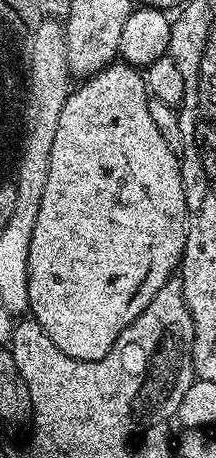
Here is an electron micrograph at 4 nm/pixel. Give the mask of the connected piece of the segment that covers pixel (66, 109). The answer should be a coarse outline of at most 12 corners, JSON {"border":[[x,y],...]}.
{"border":[[143,72],[69,92],[28,307],[101,361],[184,256]]}

